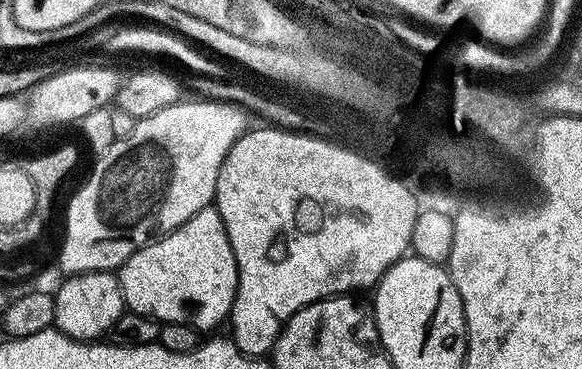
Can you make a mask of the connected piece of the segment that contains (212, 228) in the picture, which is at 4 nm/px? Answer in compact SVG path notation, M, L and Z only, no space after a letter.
M208 206L181 226L136 250L118 269L119 285L123 291L124 305L132 313L139 313L162 323L185 323L193 329L215 328L231 315L233 298L239 281L237 262L233 258L233 246L225 234L225 224L214 206Z

